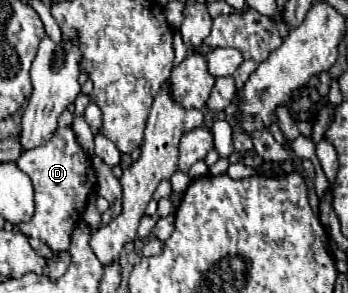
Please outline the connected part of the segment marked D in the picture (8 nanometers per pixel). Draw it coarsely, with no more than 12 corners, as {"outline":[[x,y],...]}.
{"outline":[[69,126],[23,150],[35,214],[18,224],[67,250],[95,170]]}

